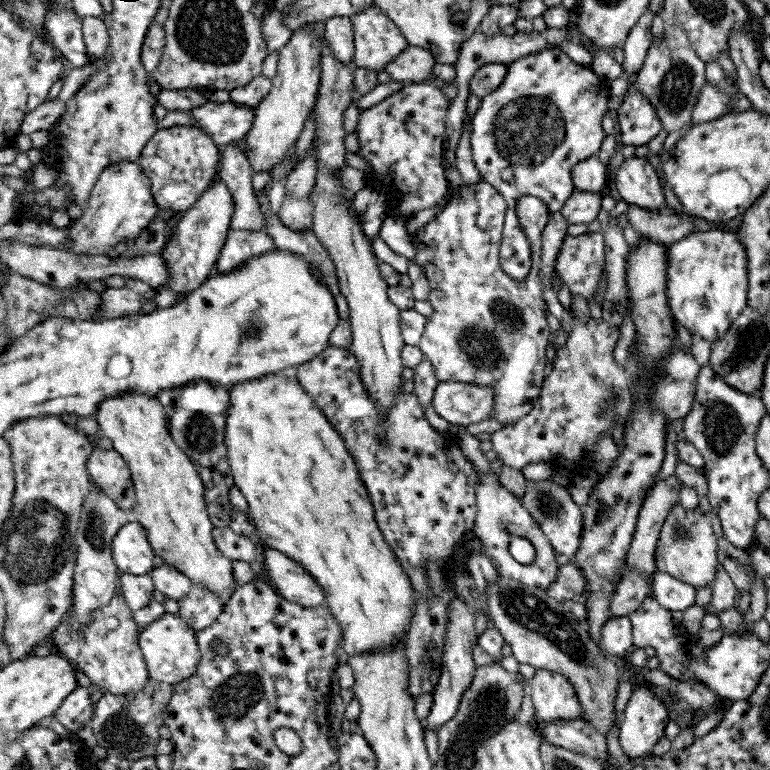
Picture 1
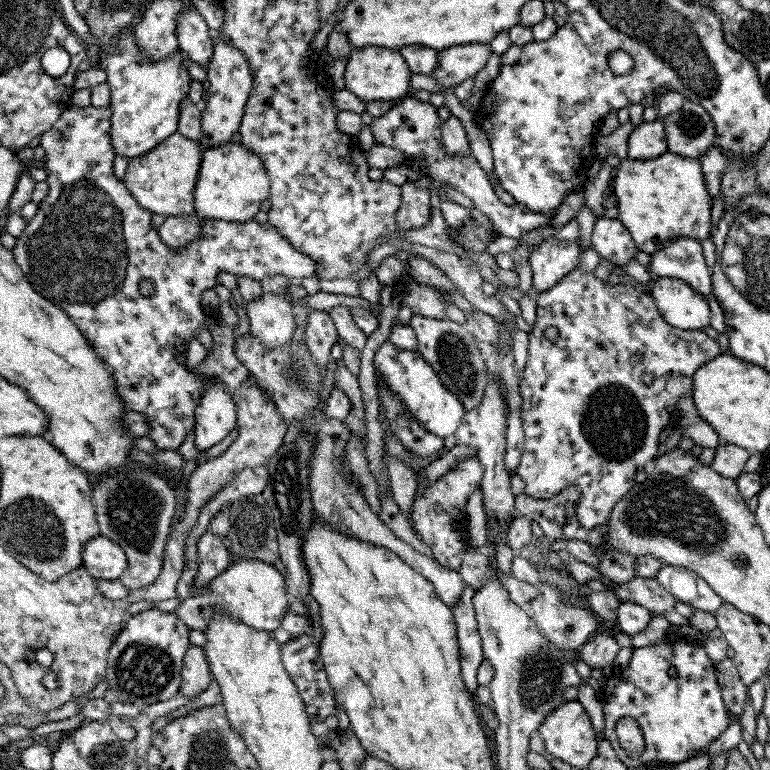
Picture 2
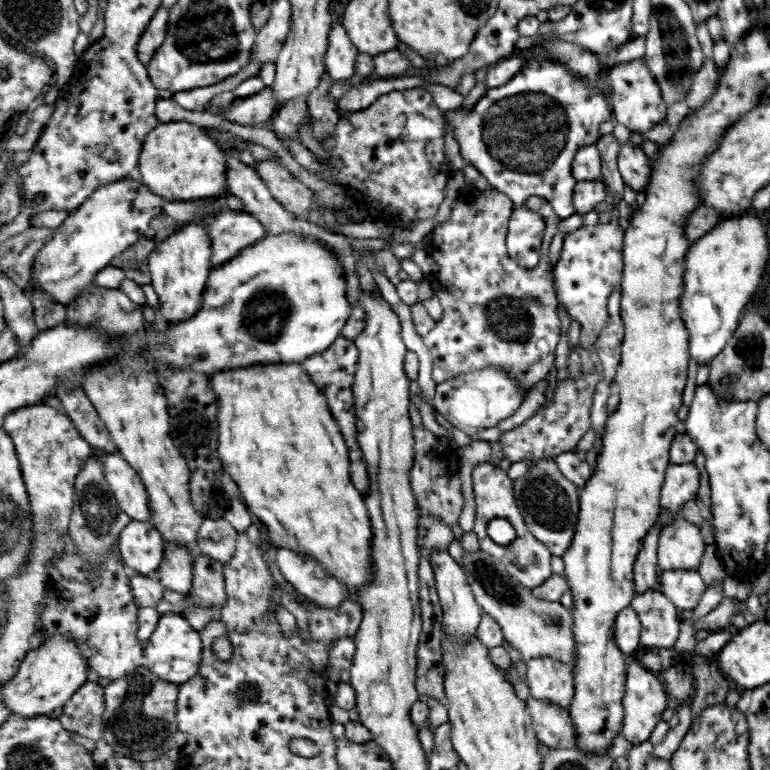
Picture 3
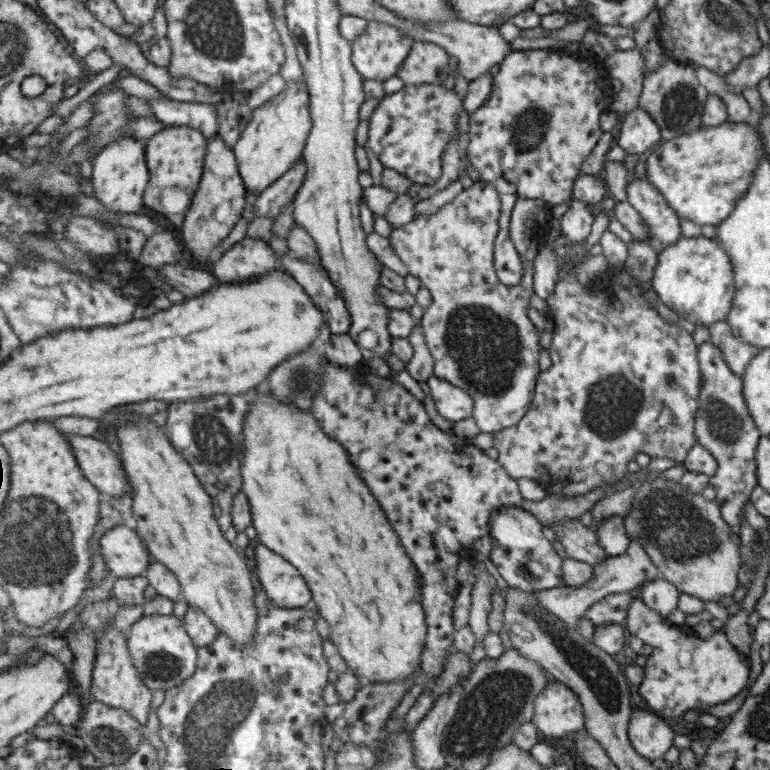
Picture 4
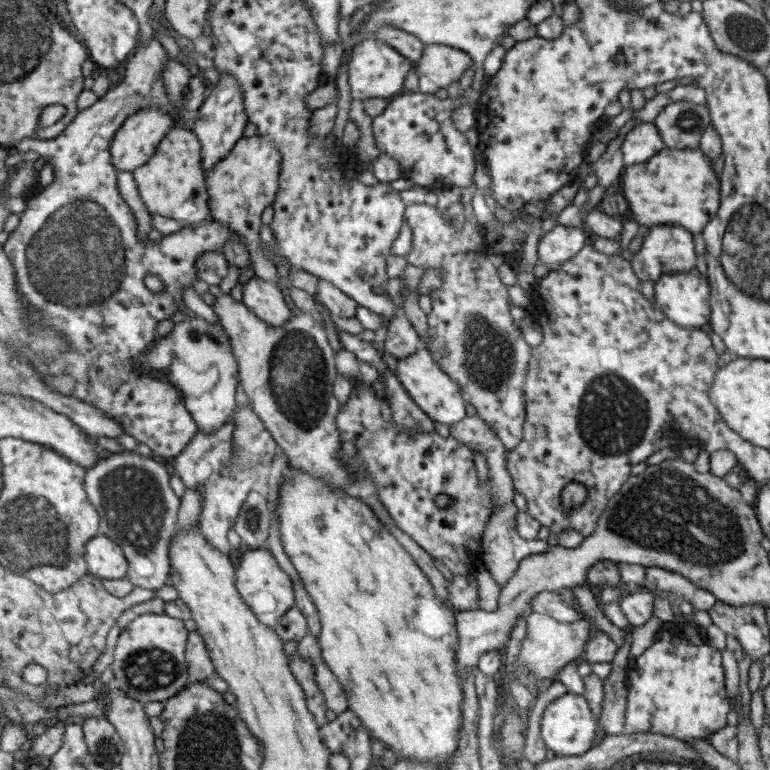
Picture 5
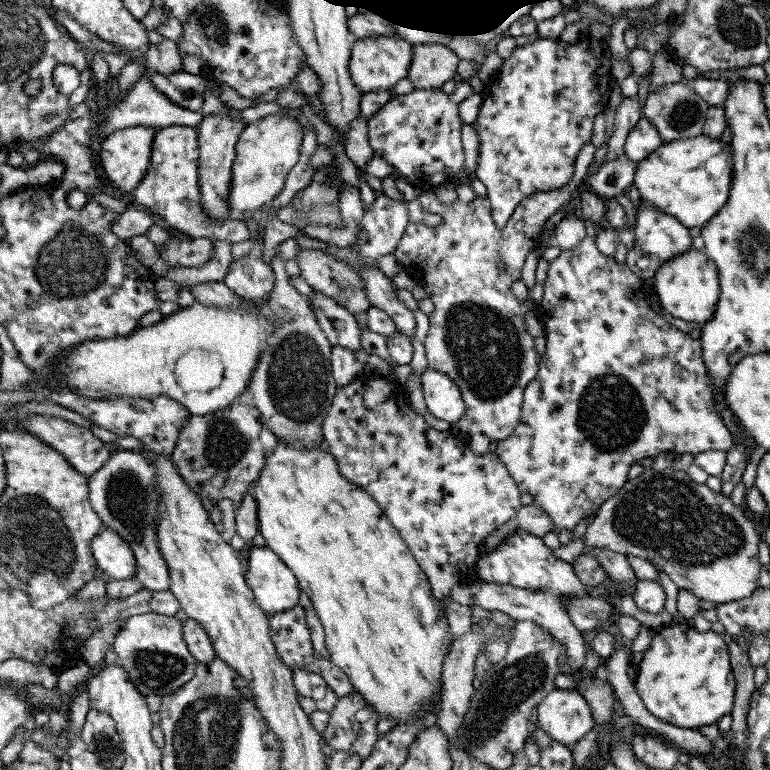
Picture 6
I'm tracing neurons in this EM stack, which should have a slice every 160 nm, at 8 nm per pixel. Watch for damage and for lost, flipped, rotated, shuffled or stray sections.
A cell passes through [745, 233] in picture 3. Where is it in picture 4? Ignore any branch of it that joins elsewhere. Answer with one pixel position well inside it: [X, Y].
[695, 278]

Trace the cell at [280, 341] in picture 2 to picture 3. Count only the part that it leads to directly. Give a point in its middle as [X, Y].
[231, 231]

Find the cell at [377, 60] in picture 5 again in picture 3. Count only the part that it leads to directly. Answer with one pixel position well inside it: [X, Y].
[368, 18]

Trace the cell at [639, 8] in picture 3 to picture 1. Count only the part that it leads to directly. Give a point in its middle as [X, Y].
[640, 41]

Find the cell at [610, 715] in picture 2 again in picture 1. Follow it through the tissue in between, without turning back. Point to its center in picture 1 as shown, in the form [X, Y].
[732, 669]

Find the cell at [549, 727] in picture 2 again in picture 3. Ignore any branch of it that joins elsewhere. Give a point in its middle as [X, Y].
[549, 679]

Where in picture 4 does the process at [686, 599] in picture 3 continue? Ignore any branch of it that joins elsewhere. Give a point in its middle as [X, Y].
[662, 596]

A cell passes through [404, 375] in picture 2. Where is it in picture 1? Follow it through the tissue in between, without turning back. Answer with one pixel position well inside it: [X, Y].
[468, 404]

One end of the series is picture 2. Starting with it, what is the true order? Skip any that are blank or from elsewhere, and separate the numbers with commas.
2, 5, 6, 4, 1, 3

